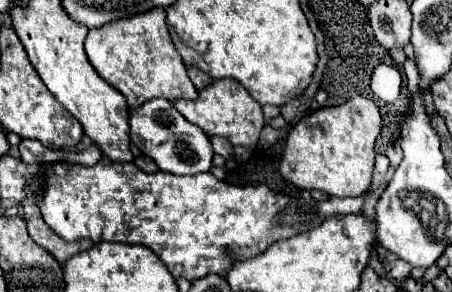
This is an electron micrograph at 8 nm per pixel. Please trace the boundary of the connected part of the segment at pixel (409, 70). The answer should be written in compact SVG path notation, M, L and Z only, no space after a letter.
M412 59L404 61L404 73L408 77L408 89L414 91L414 87L418 85L418 69L416 69L416 63Z

